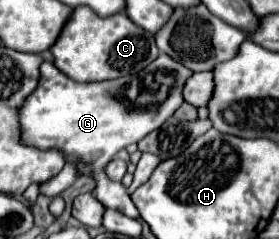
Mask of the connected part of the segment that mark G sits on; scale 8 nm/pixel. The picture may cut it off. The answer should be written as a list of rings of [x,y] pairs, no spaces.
[[[162,53],[156,61],[152,61],[148,67],[144,67],[144,71],[136,75],[140,79],[142,99],[148,97],[148,101],[144,107],[132,105],[132,109],[128,109],[116,95],[124,85],[130,83],[130,77],[98,83],[76,83],[58,71],[52,63],[44,61],[40,65],[38,87],[32,91],[32,95],[26,97],[24,107],[18,111],[20,139],[22,143],[38,149],[58,149],[64,155],[64,161],[72,163],[78,169],[78,175],[86,175],[96,181],[98,201],[104,203],[104,207],[138,219],[138,209],[134,207],[128,189],[122,183],[110,181],[104,169],[120,149],[140,141],[174,115],[174,111],[184,103],[182,87],[190,75],[190,69]]]

